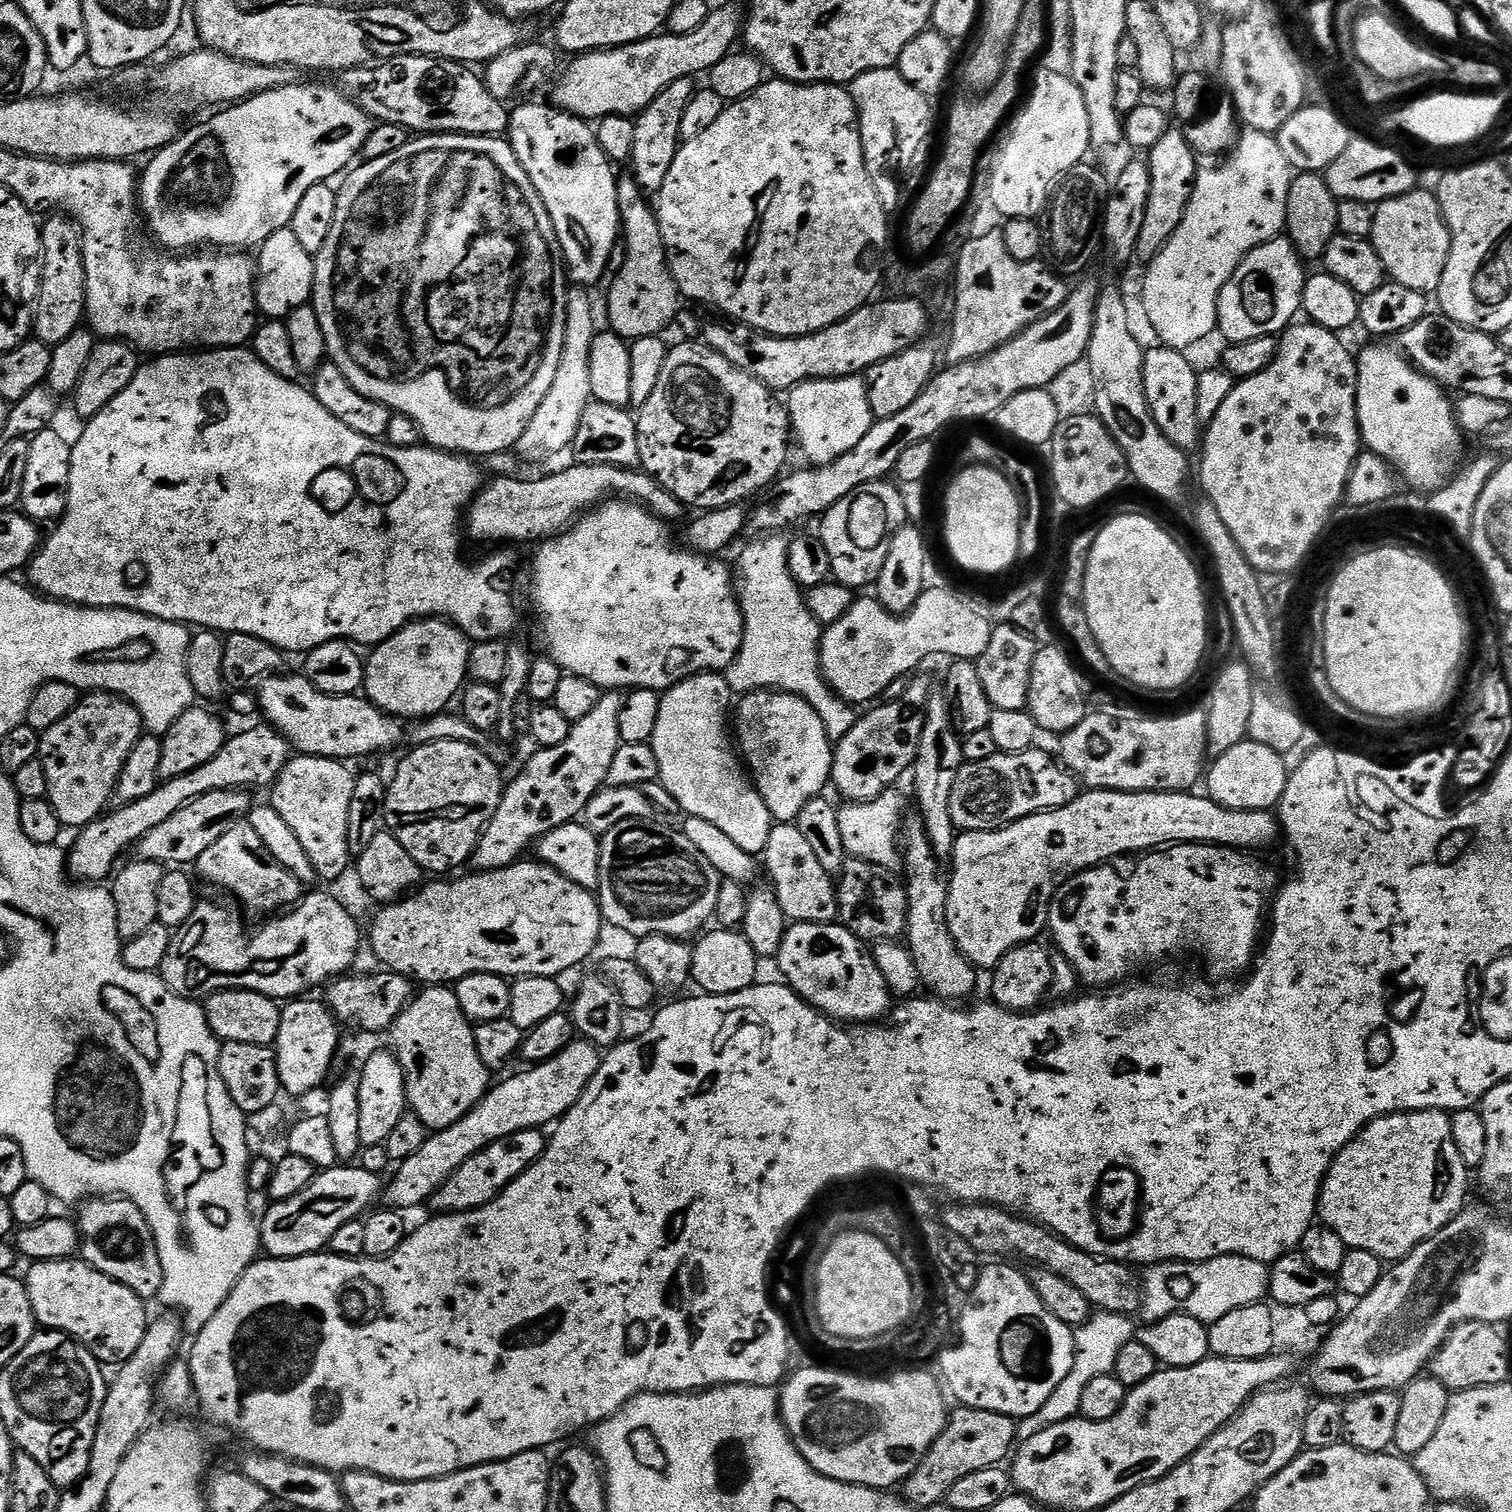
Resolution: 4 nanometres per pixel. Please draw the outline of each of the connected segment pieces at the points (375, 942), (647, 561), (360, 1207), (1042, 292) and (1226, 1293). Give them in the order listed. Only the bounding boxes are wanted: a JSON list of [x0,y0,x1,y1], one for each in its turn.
[[372,862,602,986],[532,498,744,693],[258,1166,381,1260],[948,230,1070,365],[1142,1256,1269,1324]]

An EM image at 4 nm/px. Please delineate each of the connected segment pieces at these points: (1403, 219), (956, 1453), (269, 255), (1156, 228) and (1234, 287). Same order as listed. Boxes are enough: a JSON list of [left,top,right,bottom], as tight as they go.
[[1370,190,1452,294],[903,1406,1018,1510],[254,227,316,318],[1134,126,1198,262],[1216,234,1306,344]]

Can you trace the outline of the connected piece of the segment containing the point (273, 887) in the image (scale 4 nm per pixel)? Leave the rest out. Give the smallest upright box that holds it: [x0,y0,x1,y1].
[194,822,302,914]

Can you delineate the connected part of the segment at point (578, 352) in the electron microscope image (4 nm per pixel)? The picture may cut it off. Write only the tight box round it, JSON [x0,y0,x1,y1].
[515,287,598,462]

